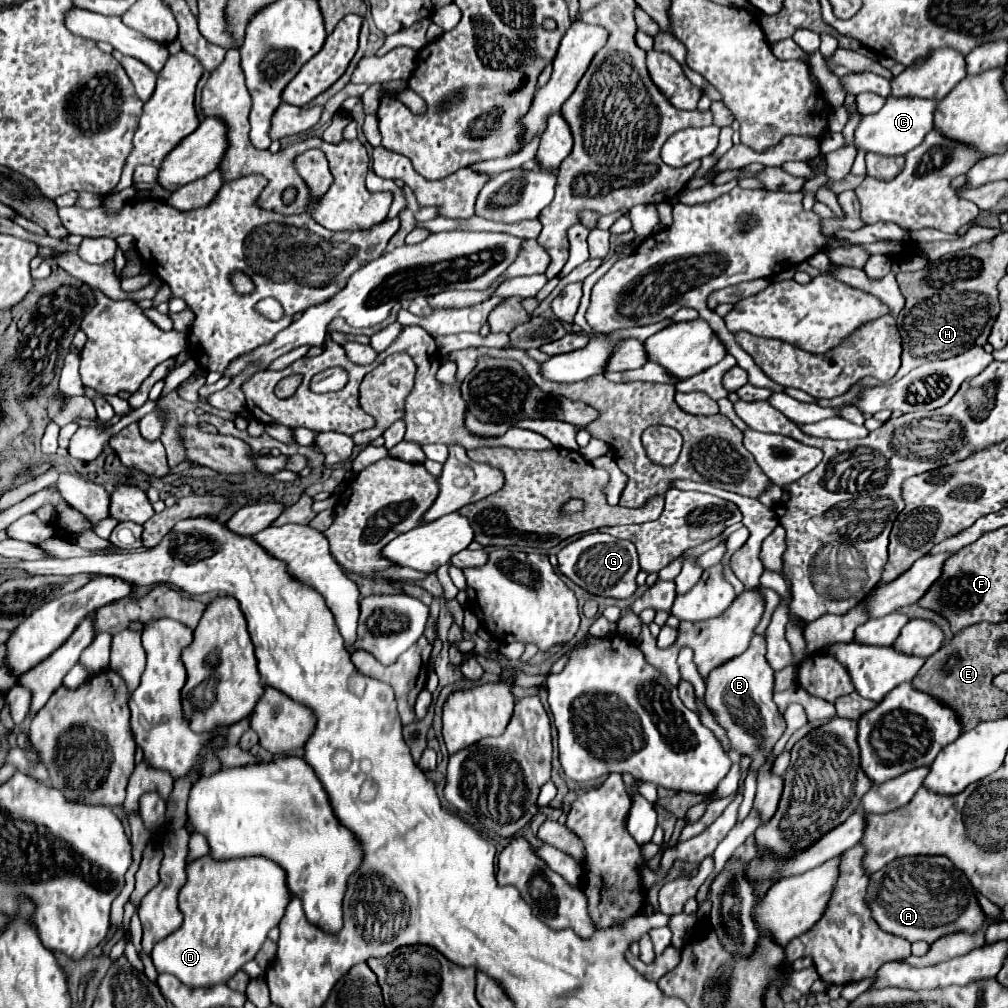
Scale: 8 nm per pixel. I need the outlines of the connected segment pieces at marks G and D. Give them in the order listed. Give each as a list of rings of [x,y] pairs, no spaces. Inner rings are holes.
[[[595,531],[595,533],[587,533],[581,539],[569,543],[565,549],[557,553],[557,559],[559,559],[559,571],[565,577],[569,577],[575,585],[589,591],[591,595],[629,599],[637,589],[635,577],[641,569],[639,569],[635,545],[631,541],[617,539],[607,533]]]
[[[203,855],[187,865],[187,883],[179,893],[179,909],[183,911],[185,921],[175,933],[155,945],[151,953],[153,965],[159,973],[175,975],[187,987],[213,987],[217,983],[227,983],[227,979],[255,957],[265,943],[267,933],[279,925],[291,897],[285,871],[275,861],[265,857],[213,859],[211,855]]]

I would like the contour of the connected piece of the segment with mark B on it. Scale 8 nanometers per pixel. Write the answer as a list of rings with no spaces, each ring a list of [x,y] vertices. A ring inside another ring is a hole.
[[[755,635],[741,655],[713,669],[713,675],[705,679],[705,685],[707,705],[715,709],[715,719],[727,731],[731,747],[741,751],[741,755],[753,757],[753,763],[749,767],[757,771],[757,795],[753,805],[761,811],[765,823],[773,817],[773,811],[777,809],[777,799],[781,797],[781,777],[771,775],[769,769],[773,763],[771,749],[785,731],[785,719],[783,715],[779,715],[773,703],[773,669],[765,659],[765,639],[761,635]]]

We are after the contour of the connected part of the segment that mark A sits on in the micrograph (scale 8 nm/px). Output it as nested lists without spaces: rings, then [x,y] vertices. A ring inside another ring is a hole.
[[[901,857],[887,863],[869,879],[867,905],[871,907],[875,921],[883,931],[911,943],[933,943],[949,931],[973,933],[985,921],[985,913],[975,899],[969,879],[965,879],[961,871],[955,871],[953,863],[945,857]]]

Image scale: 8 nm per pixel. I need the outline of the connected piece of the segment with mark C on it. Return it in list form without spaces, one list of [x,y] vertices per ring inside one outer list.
[[[889,95],[881,111],[861,117],[861,123],[855,131],[853,145],[881,155],[905,155],[907,151],[917,147],[923,141],[923,137],[933,129],[935,107],[937,107],[937,101],[933,99]]]

